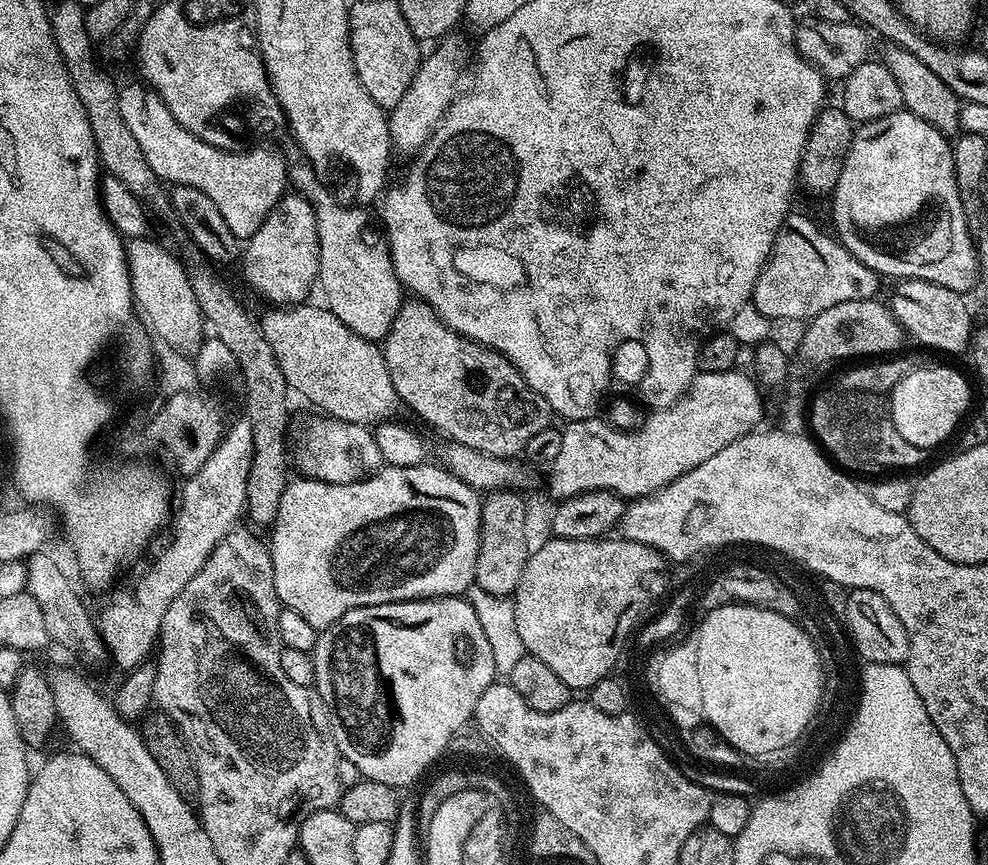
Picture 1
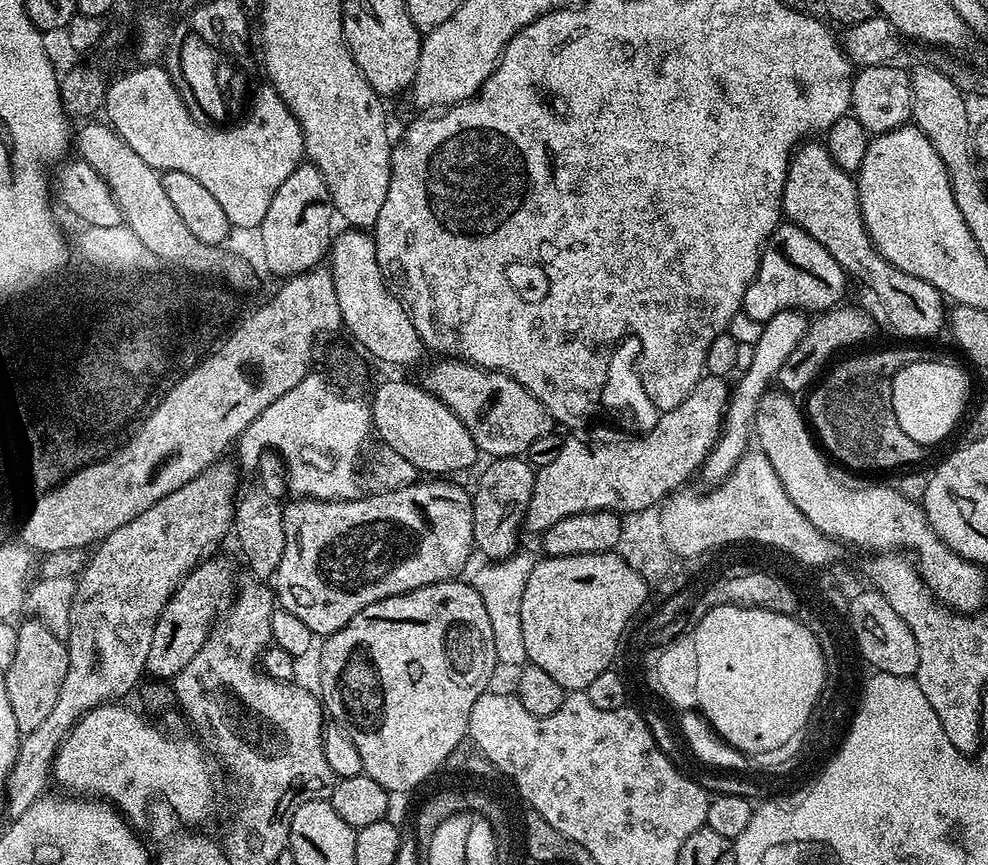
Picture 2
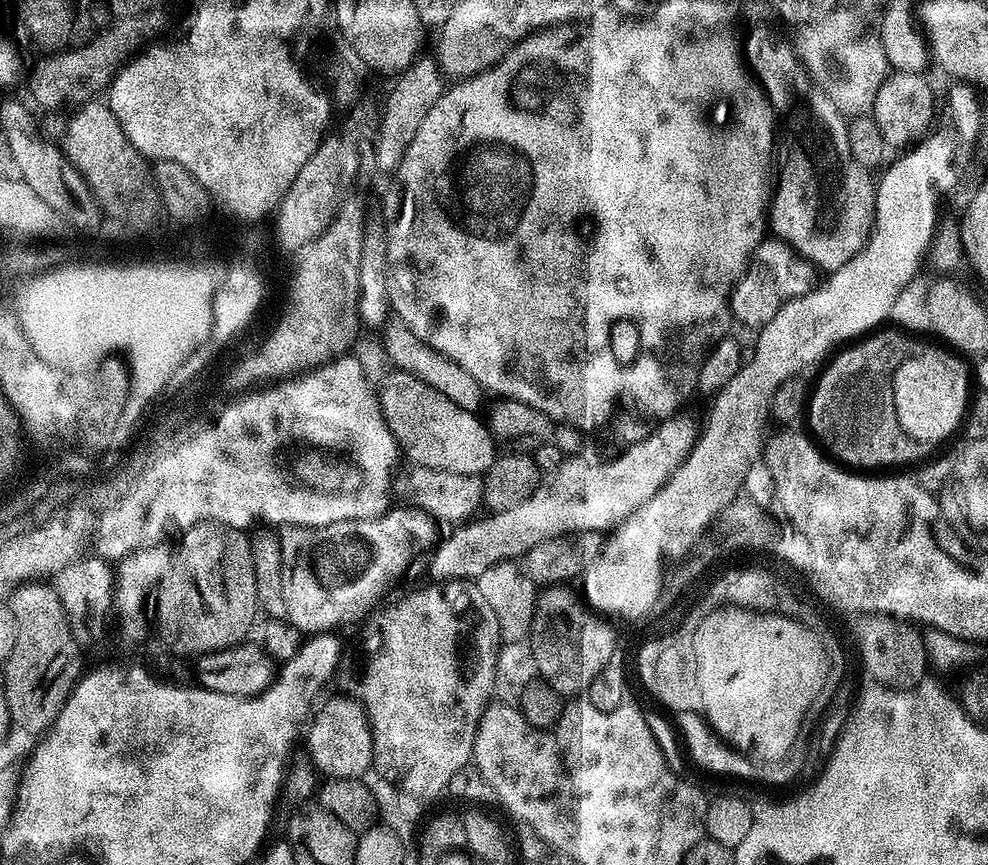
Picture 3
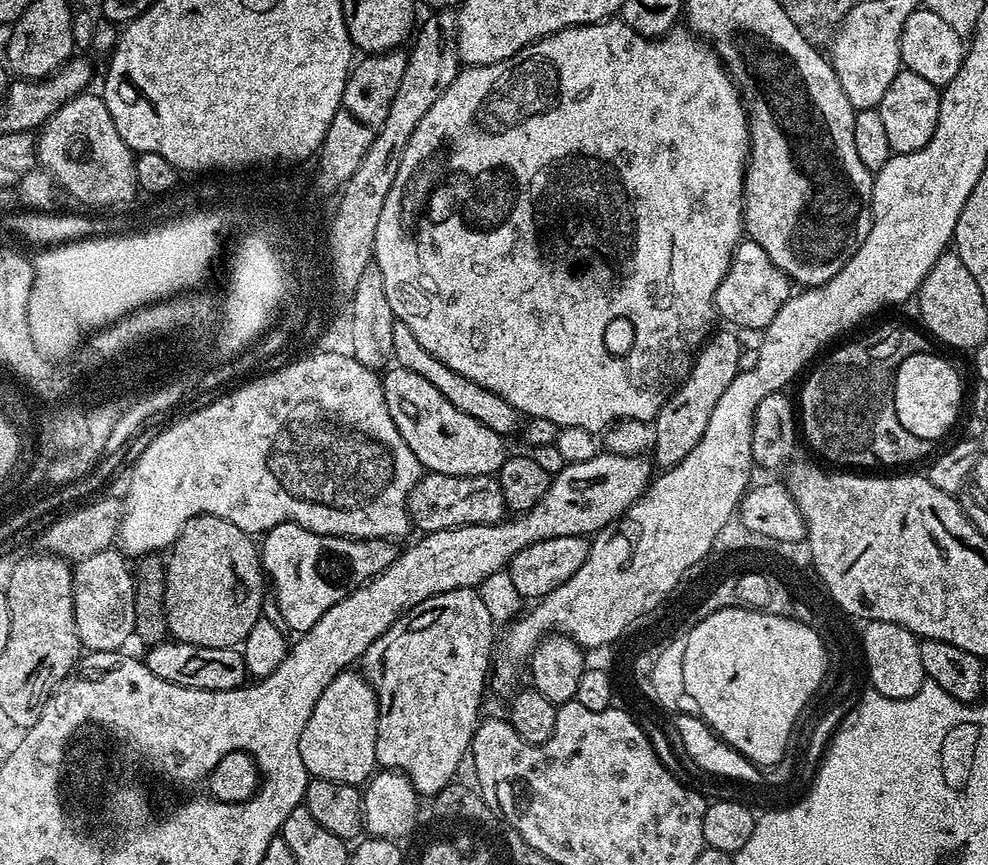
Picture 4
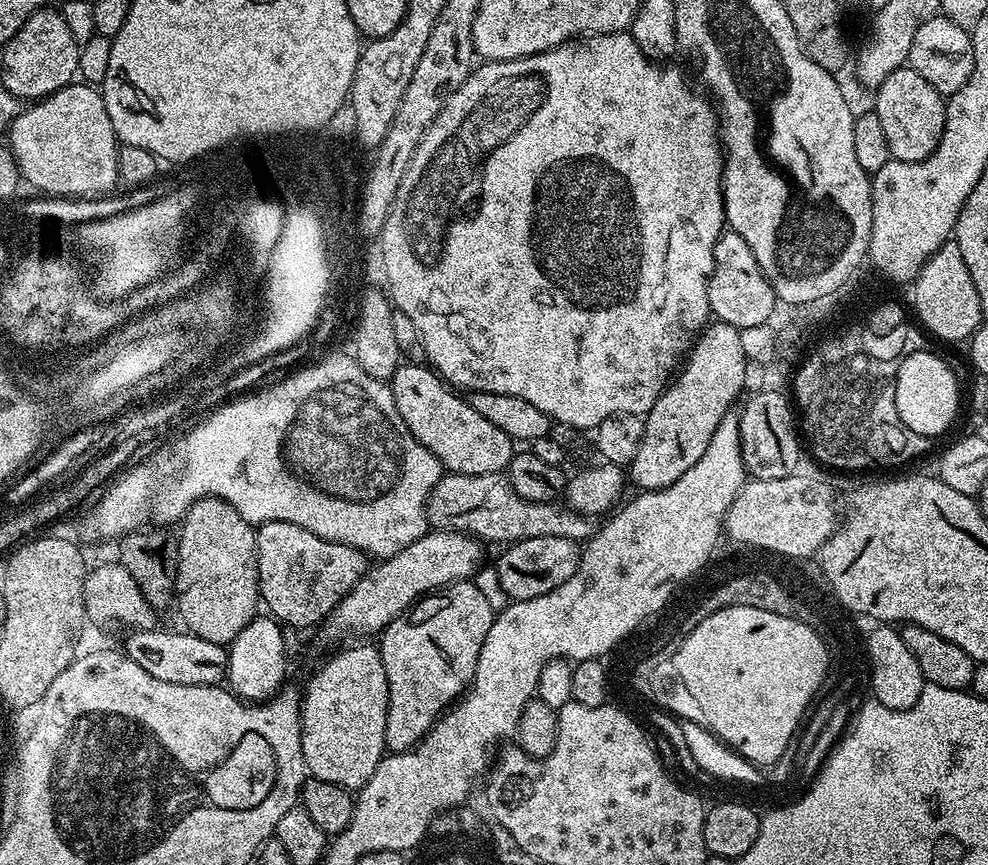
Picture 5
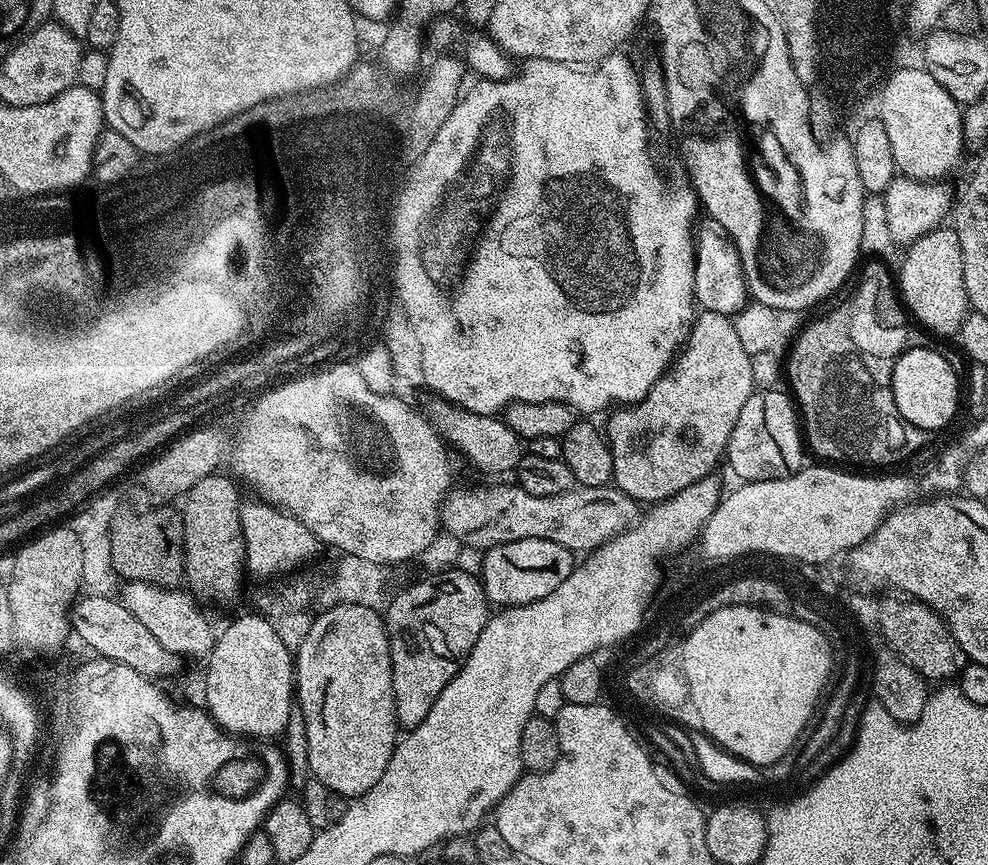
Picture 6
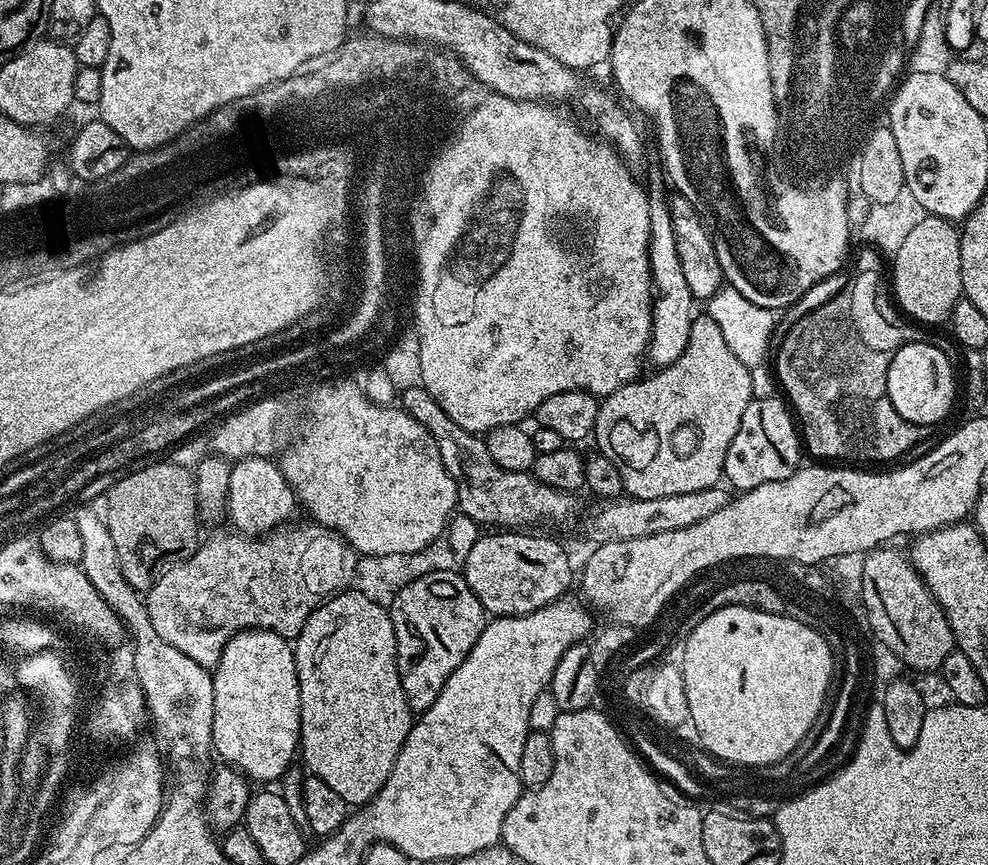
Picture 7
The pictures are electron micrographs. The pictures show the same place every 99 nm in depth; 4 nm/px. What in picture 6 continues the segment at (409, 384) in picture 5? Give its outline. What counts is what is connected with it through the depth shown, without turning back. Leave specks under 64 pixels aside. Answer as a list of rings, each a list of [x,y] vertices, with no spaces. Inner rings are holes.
[[[432,398],[429,402],[426,417],[435,431],[452,448],[456,447],[474,467],[481,468],[484,472],[511,473],[519,466],[522,441],[514,434],[514,430],[510,430],[510,426],[504,423],[503,419],[467,412],[464,408],[439,398]]]

